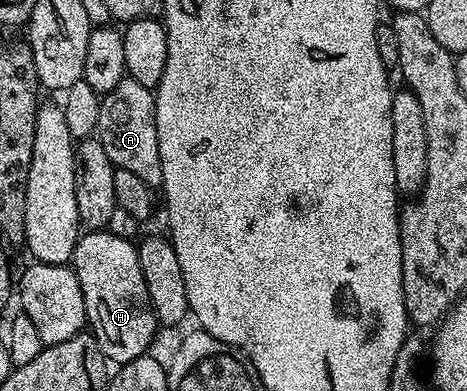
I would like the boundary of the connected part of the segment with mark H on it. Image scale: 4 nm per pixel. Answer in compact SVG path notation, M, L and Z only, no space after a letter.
M85 232L76 242L70 265L76 270L78 283L84 292L87 324L92 336L105 358L121 366L145 356L151 350L148 348L156 337L158 322L146 291L139 248L112 232Z

